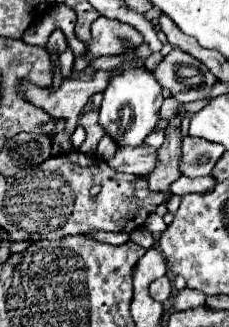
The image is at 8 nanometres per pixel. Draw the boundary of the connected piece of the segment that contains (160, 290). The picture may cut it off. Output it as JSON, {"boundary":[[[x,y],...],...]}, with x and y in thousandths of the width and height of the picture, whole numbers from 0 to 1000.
{"boundary":[[[690,847],[690,853],[672,853],[655,865],[655,902],[664,902],[664,914],[707,927],[707,920],[725,920],[742,908],[742,896],[751,896],[751,865],[742,865],[734,847]]]}

